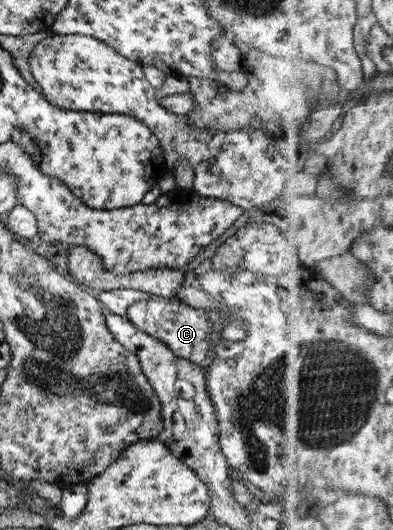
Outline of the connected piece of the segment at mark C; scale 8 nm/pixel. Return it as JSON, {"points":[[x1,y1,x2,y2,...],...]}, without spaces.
{"points":[[151,297,149,300,135,301,130,304,123,316,137,330,156,338,179,358,199,363,209,352,209,336,211,336,211,322,209,315,203,309,191,307,183,302,168,303,168,300,159,297]]}

